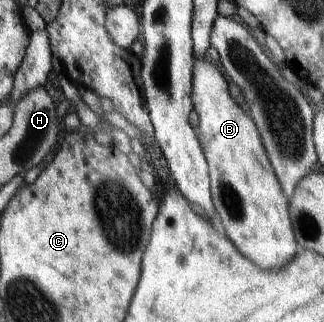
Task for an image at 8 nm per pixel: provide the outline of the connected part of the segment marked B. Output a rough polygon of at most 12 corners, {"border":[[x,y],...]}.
{"border":[[209,58],[190,98],[219,226],[262,270],[300,249],[257,126]]}

